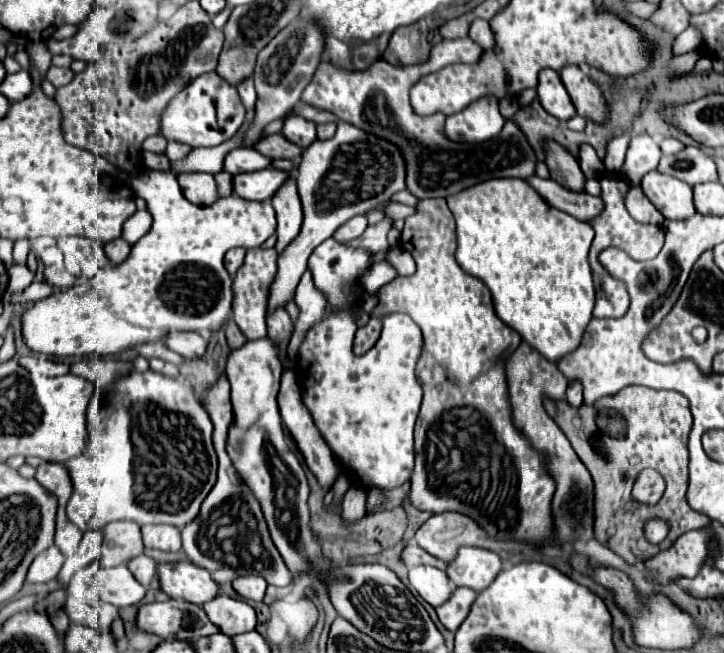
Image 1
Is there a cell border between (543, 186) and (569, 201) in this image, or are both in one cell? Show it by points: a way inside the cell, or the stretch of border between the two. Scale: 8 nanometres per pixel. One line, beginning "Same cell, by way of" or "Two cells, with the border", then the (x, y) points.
Same cell, by way of (557, 191)

